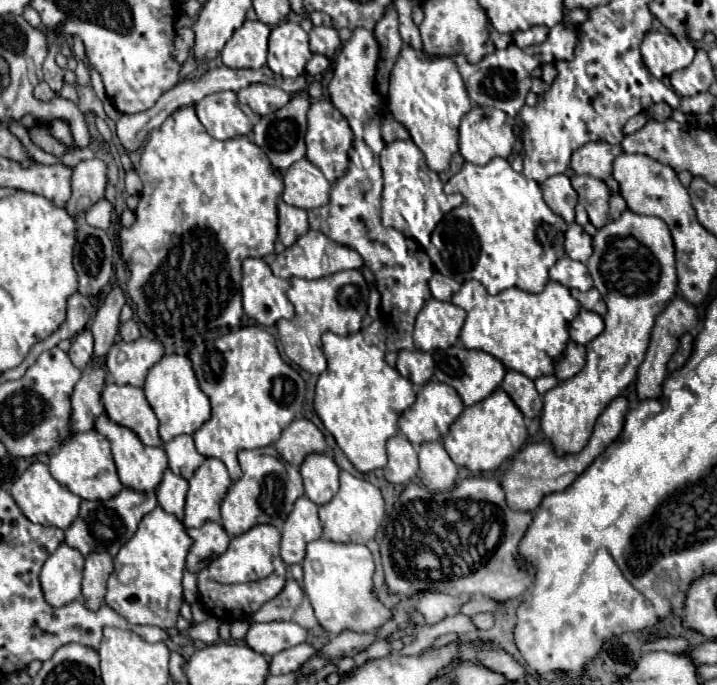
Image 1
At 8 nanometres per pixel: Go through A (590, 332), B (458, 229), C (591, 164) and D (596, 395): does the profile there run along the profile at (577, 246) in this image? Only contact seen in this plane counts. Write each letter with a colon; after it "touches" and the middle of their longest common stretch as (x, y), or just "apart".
A: apart
B: touches (564, 240)
C: apart
D: touches (592, 250)

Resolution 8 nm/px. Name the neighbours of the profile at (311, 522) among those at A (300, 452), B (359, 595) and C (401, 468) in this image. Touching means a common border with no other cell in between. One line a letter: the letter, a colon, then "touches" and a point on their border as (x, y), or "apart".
A: apart
B: touches (306, 548)
C: apart

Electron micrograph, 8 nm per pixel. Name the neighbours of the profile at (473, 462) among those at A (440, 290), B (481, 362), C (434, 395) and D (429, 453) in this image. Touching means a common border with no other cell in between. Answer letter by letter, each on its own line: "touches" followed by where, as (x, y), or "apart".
A: apart
B: touches (484, 398)
C: touches (452, 422)
D: touches (450, 456)

